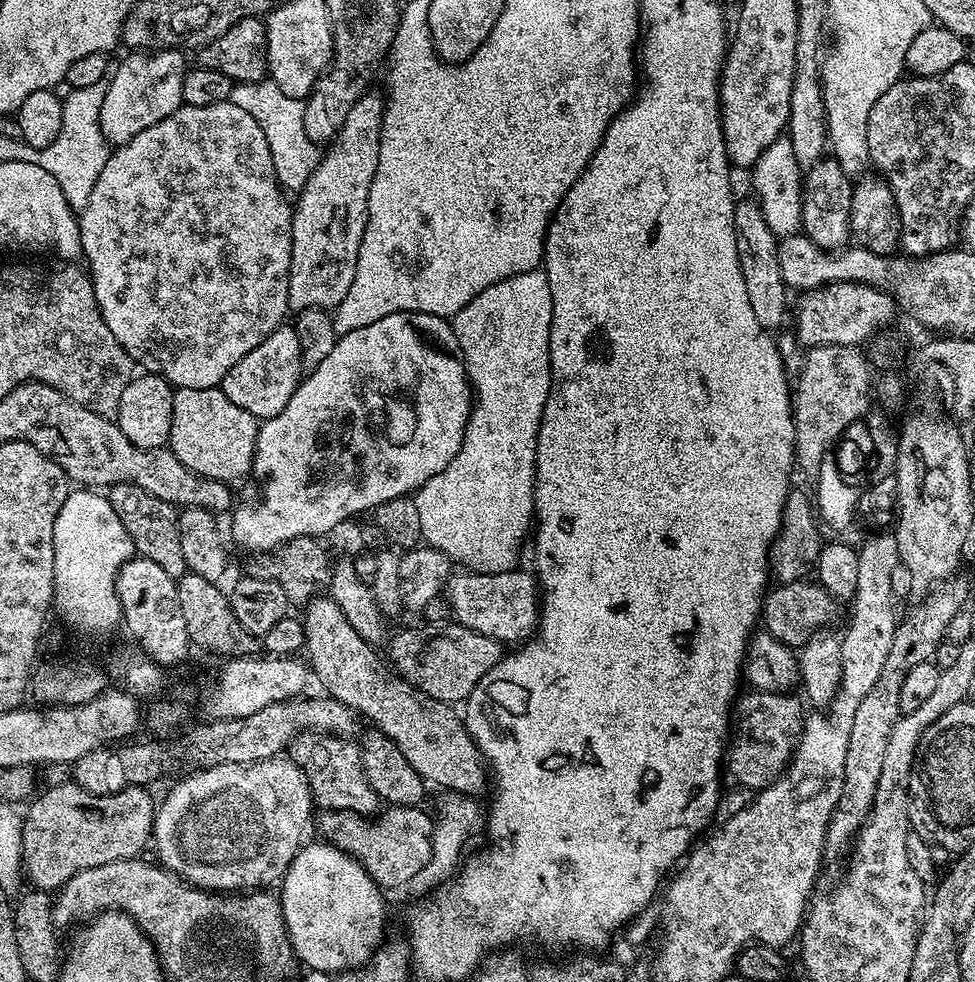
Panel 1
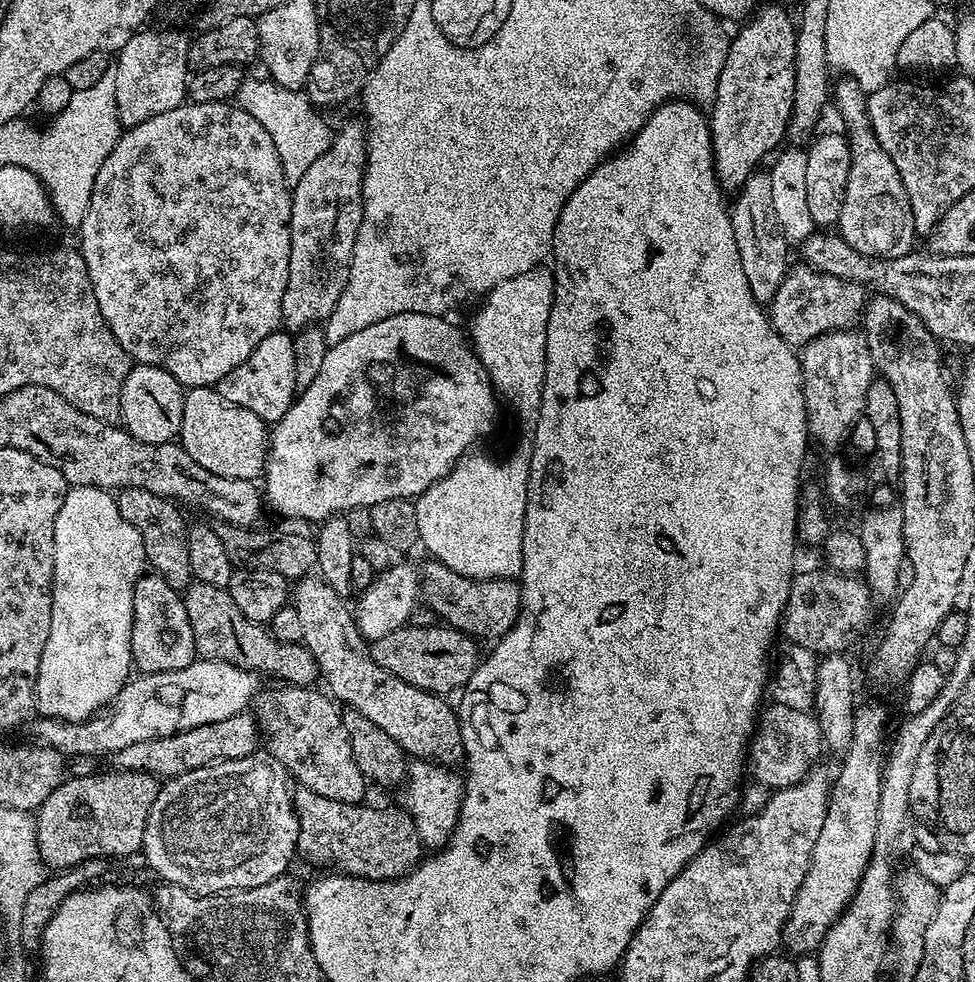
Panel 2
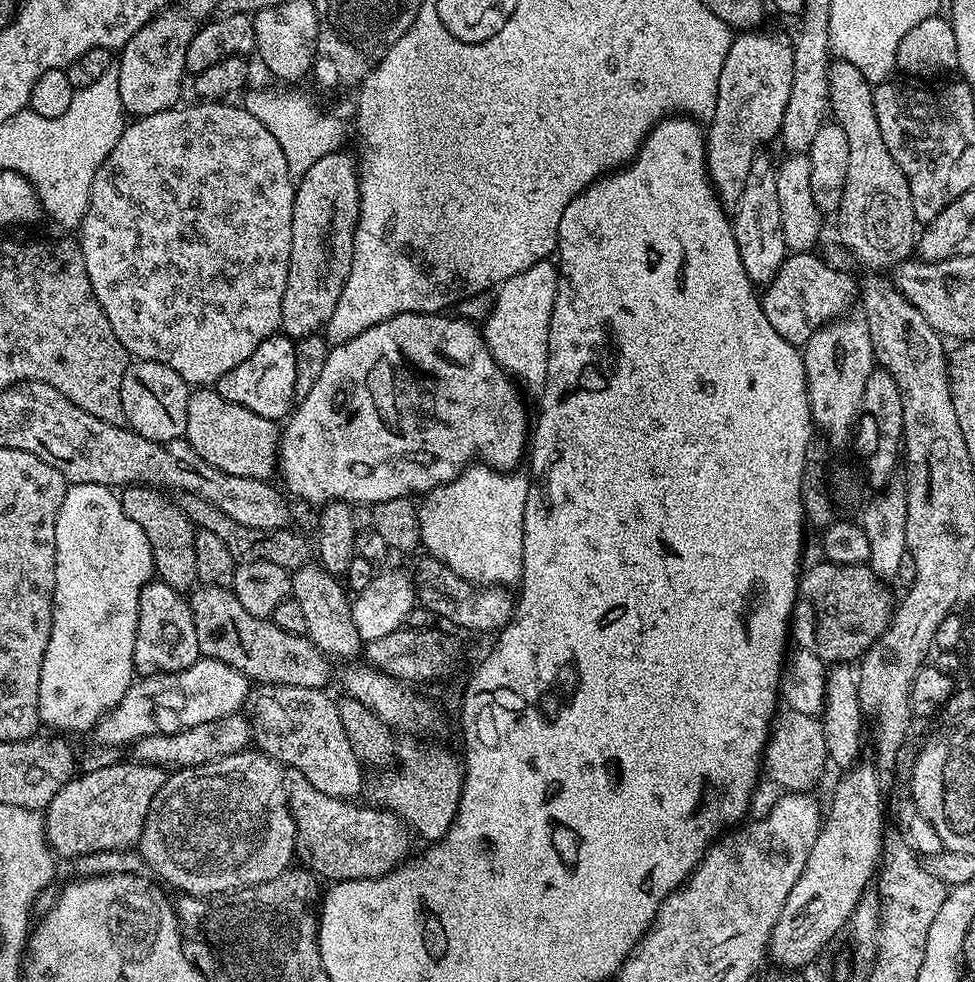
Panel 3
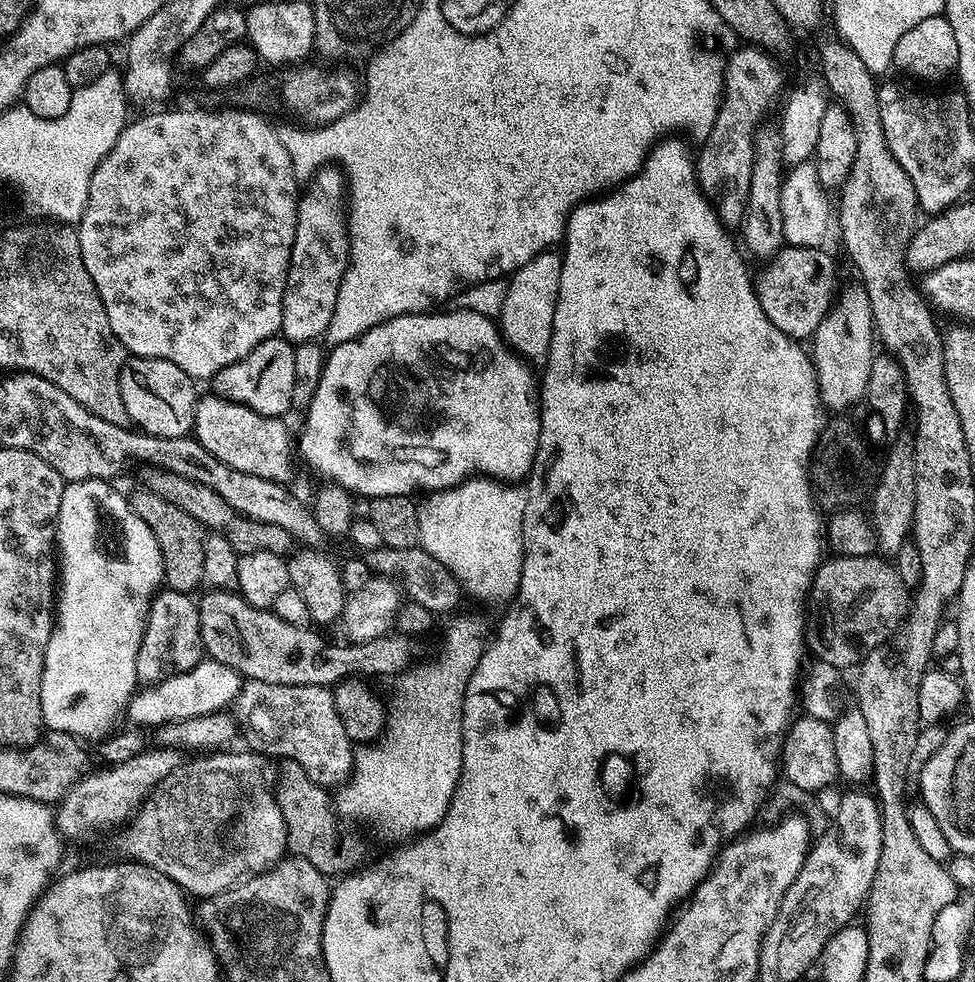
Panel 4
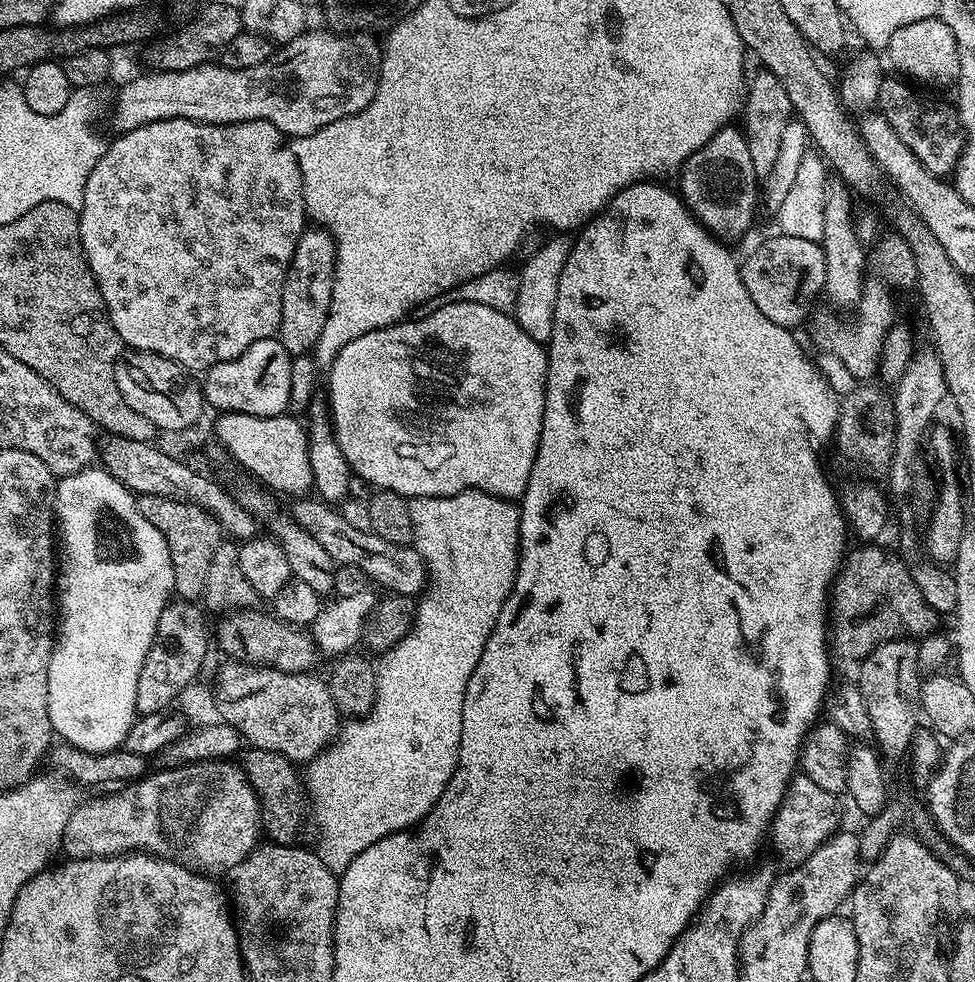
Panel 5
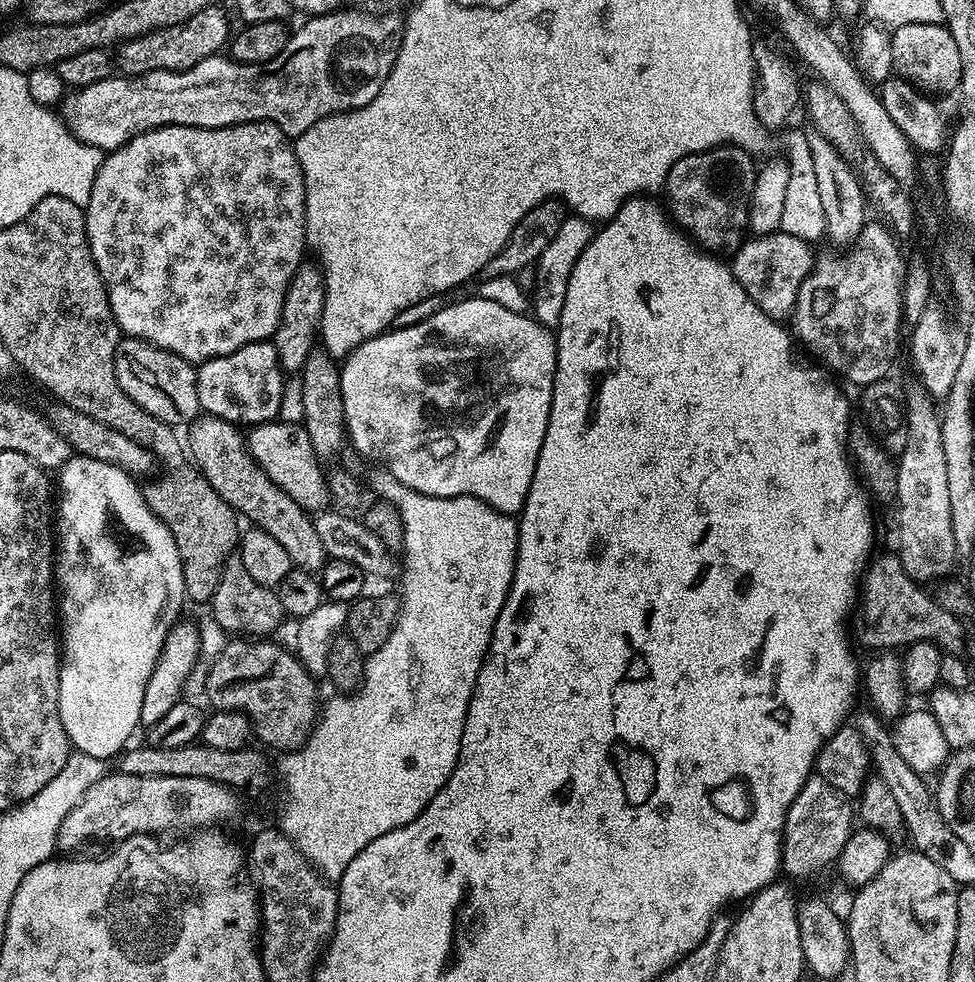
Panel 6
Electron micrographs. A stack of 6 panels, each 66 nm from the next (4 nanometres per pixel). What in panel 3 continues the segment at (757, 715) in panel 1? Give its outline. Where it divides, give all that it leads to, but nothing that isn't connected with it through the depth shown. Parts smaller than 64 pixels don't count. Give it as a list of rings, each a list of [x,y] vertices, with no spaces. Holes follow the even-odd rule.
[[[789,711],[787,715],[779,717],[771,733],[770,743],[766,749],[766,772],[767,775],[768,772],[772,775],[770,780],[773,785],[781,784],[784,790],[792,794],[804,794],[812,790],[808,788],[819,782],[824,767],[829,767],[826,734],[823,723],[817,717],[794,711]]]

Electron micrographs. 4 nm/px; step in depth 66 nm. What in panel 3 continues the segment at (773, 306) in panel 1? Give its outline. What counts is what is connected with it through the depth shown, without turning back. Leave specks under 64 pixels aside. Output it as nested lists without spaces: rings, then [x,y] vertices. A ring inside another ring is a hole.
[[[764,150],[757,151],[756,157],[750,162],[750,170],[746,173],[742,198],[738,198],[734,206],[734,215],[731,217],[732,233],[738,242],[738,254],[742,258],[742,266],[756,286],[767,285],[772,280],[786,255],[782,206],[778,202],[780,175]]]

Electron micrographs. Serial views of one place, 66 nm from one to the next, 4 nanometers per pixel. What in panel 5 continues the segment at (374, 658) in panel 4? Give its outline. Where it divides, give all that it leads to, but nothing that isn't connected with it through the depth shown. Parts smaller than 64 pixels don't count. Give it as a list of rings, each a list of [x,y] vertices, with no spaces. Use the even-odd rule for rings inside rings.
[[[241,610],[230,612],[219,617],[214,626],[214,640],[220,643],[229,661],[242,660],[246,664],[259,664],[266,668],[277,668],[283,672],[313,671],[318,659],[316,643],[307,631],[283,624],[275,615],[261,610]]]

